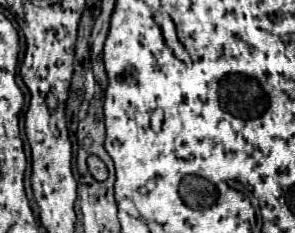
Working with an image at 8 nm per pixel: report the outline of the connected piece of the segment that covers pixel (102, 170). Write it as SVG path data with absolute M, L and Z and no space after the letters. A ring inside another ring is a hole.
M89 155L87 157L87 169L97 181L105 181L107 179L107 167L97 155Z

